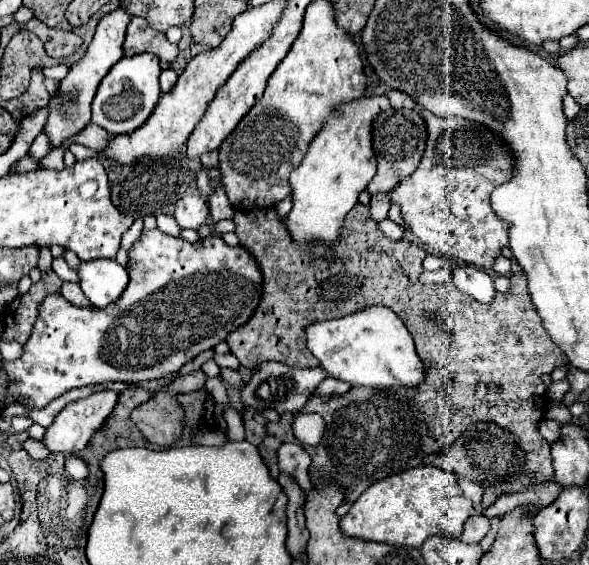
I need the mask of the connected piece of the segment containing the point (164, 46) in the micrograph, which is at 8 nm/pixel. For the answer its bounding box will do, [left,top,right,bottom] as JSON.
[124,16,178,62]

